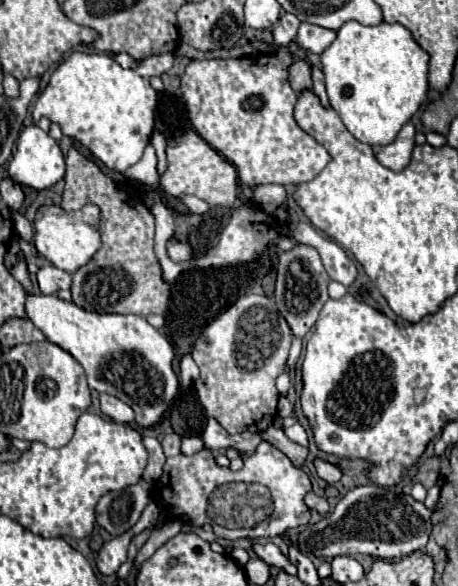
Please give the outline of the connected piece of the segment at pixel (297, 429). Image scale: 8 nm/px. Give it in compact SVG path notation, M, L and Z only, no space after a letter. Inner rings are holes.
M296 422L294 426L290 426L290 428L286 428L284 432L286 432L286 436L288 436L292 442L298 442L300 446L308 446L306 432L304 432L304 428L302 428L298 422Z

